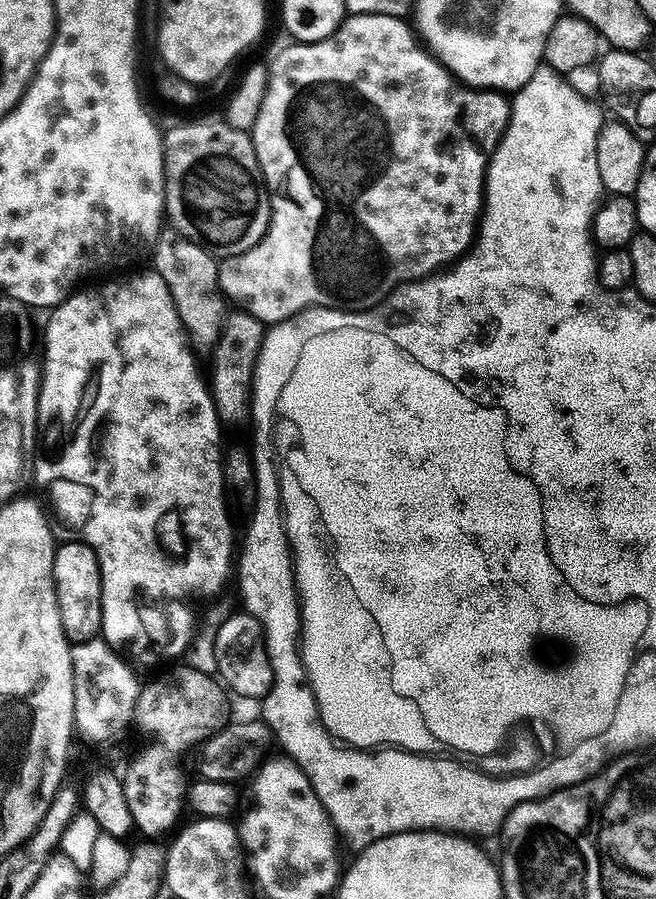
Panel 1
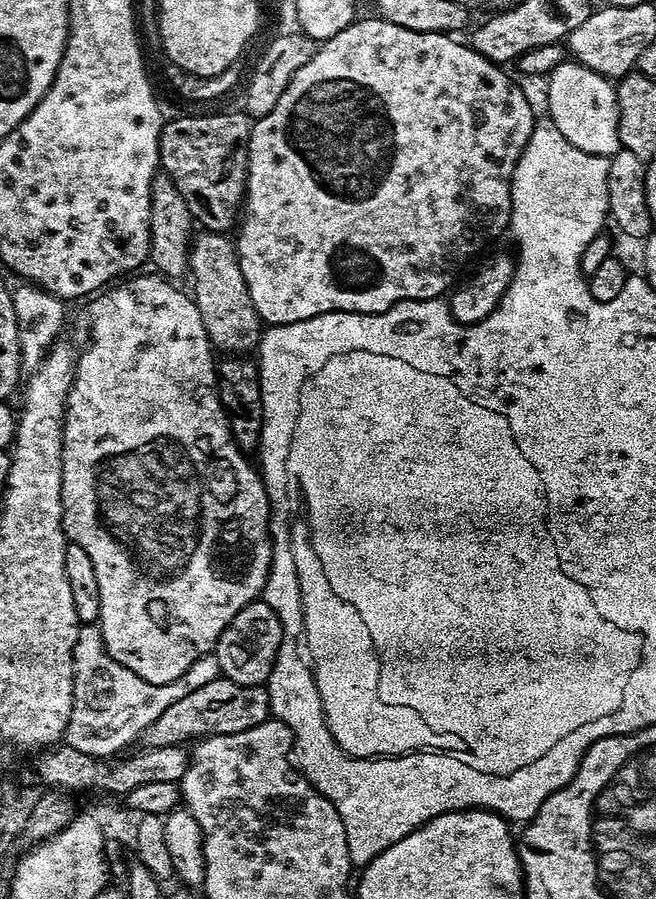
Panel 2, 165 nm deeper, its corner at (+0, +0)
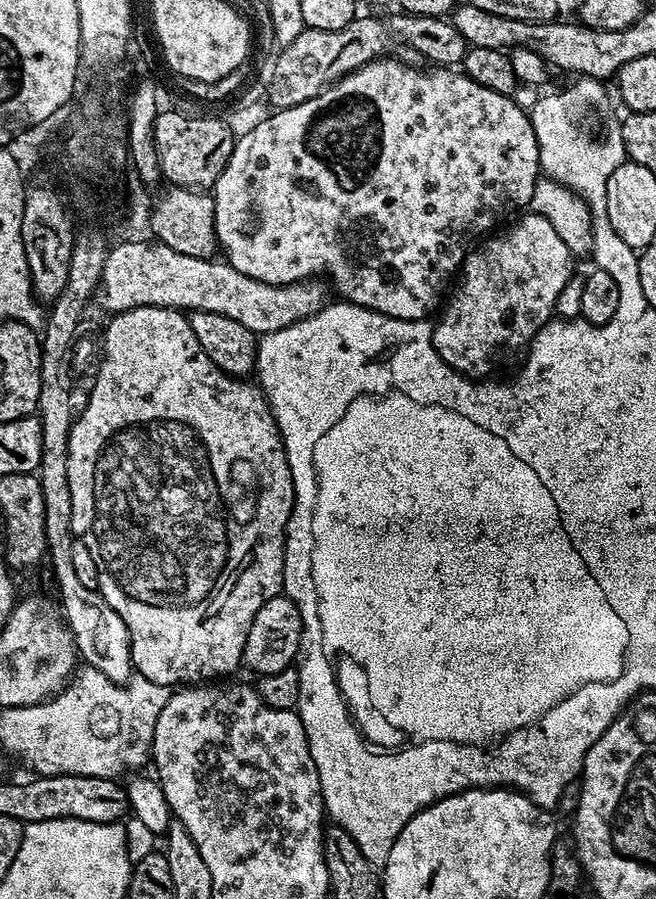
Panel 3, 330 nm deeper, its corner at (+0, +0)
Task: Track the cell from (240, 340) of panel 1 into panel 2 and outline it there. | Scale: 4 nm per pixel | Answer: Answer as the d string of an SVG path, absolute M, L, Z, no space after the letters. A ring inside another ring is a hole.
M201 231L188 251L188 269L196 279L190 292L202 314L202 326L206 326L213 349L220 354L251 353L251 348L253 351L260 343L262 321L258 310L254 310L254 302L250 302L250 290L246 290L246 278L242 278L235 243L223 232Z

